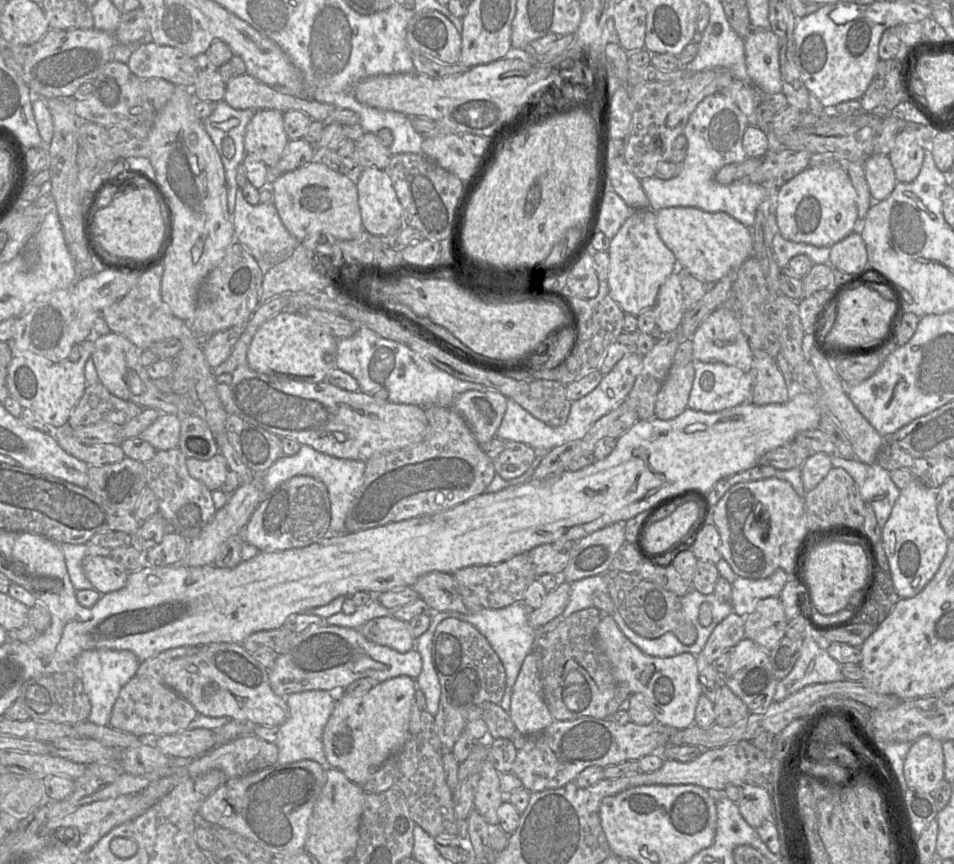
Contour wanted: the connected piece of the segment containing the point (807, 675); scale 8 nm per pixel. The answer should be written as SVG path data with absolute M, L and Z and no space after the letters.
M811 633L795 638L803 638L800 656L790 673L778 681L773 696L774 702L781 701L810 684L828 683L845 679L841 673L840 664L829 655L827 650L819 646Z

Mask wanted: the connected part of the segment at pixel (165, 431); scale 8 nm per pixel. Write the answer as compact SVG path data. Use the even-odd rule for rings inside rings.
M162 414L139 437L150 443L157 451L174 449L178 447L180 424L180 416Z

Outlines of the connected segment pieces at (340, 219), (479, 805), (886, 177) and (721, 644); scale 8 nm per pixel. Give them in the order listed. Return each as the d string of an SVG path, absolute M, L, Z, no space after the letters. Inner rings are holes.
M318 160L287 172L273 182L273 203L288 231L307 250L316 252L318 245L333 240L353 240L364 231L354 176L337 173Z
M488 759L482 764L480 779L474 797L474 810L489 825L498 824L497 810L504 802L505 795L500 789L500 774Z
M872 154L864 162L864 169L873 200L880 202L888 198L898 183L889 156Z
M732 612L729 614L724 620L722 620L712 631L709 639L707 640L704 648L700 652L699 655L695 656L701 656L706 663L712 663L714 659L722 655L726 651L731 651L731 649L740 642L743 638L745 638L745 616L740 616L736 614L735 612Z

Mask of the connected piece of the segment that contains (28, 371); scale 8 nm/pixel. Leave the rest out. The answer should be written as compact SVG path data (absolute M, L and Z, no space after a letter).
M86 339L83 352L76 362L51 360L33 353L14 356L9 365L7 387L9 396L14 398L23 409L31 410L36 417L52 427L64 427L87 388L84 367L94 350L94 342Z

